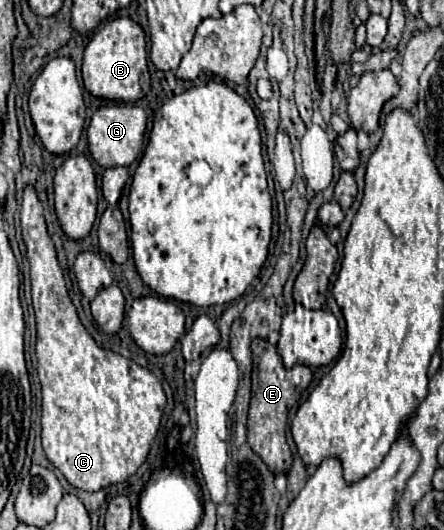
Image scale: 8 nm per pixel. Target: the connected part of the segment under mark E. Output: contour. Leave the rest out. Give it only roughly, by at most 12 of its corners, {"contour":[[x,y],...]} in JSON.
{"contour":[[252,341],[248,445],[286,473],[288,411],[312,381],[280,349]]}

